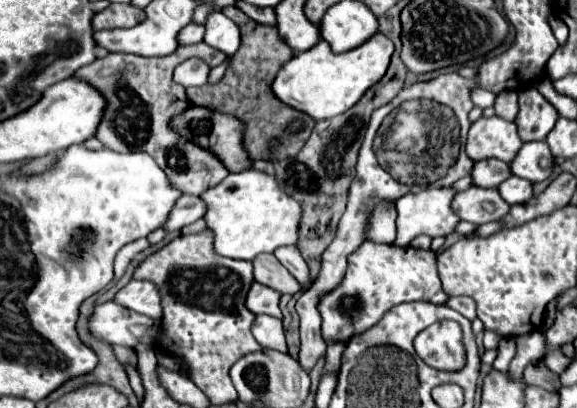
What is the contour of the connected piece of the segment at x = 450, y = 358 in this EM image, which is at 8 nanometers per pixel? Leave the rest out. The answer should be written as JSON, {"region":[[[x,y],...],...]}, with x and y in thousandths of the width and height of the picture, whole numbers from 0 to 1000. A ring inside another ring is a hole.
{"region":[[[764,789],[716,833],[723,873],[761,907],[799,907],[806,892],[806,858],[799,843],[799,804],[792,789]]]}

